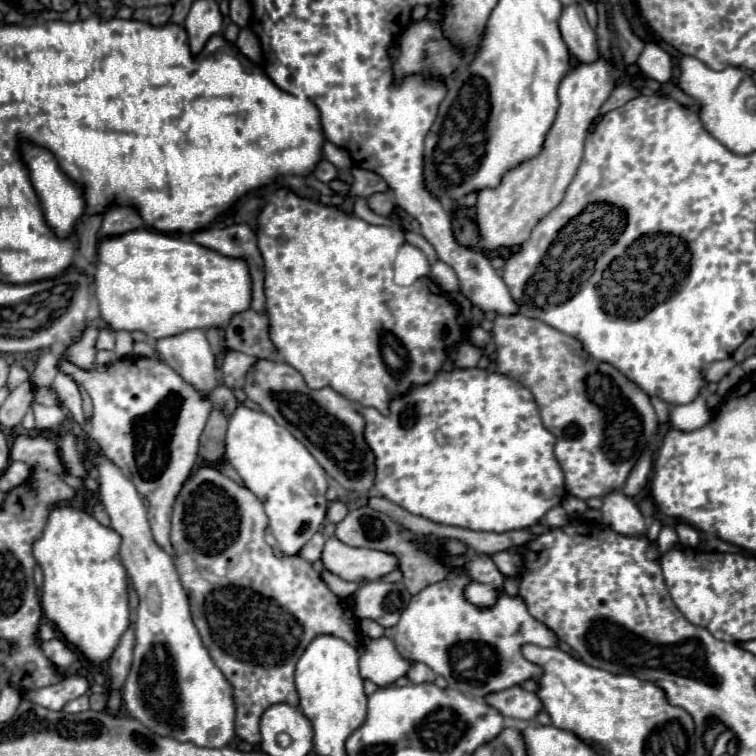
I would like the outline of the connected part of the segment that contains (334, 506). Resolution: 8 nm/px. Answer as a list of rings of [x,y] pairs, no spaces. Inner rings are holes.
[[[331,502],[327,508],[327,520],[333,524],[341,522],[345,518],[345,514],[347,514],[347,506],[343,502]]]

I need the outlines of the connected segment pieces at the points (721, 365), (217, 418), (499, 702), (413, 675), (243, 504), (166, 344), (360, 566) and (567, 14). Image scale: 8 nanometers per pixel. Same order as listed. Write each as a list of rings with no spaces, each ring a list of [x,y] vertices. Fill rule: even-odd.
[[[733,358],[721,360],[721,362],[713,362],[703,370],[703,378],[705,378],[705,382],[719,382],[733,366],[735,366]]]
[[[215,406],[209,414],[207,426],[201,436],[201,446],[199,446],[199,452],[207,462],[217,464],[223,458],[225,430],[227,430],[227,414],[223,412],[223,408]]]
[[[521,686],[491,692],[485,696],[485,702],[489,706],[495,706],[503,716],[519,720],[531,720],[541,710],[539,698],[535,698],[533,692],[527,692]]]
[[[411,662],[411,670],[407,672],[407,678],[415,684],[415,682],[433,682],[437,678],[437,674],[421,662]]]
[[[201,466],[187,478],[173,504],[171,518],[171,544],[175,548],[175,568],[181,584],[189,594],[191,618],[201,634],[205,648],[209,650],[215,666],[225,674],[233,686],[233,698],[237,706],[235,736],[249,744],[259,744],[259,718],[271,704],[299,704],[295,694],[293,672],[305,646],[319,634],[335,634],[353,646],[357,644],[359,620],[339,600],[327,584],[313,570],[313,562],[287,562],[277,558],[273,548],[265,542],[265,528],[269,520],[263,504],[247,486],[237,484],[229,476],[221,474],[215,466]]]
[[[187,330],[187,332],[181,332],[177,336],[161,338],[155,342],[155,350],[157,350],[159,358],[163,358],[163,362],[167,362],[183,380],[191,382],[191,386],[195,386],[199,392],[211,394],[215,404],[227,406],[227,414],[231,414],[237,408],[237,398],[233,396],[233,392],[227,386],[219,384],[215,354],[213,354],[207,338],[205,338],[205,330]]]
[[[327,538],[321,562],[329,572],[351,582],[379,580],[399,568],[395,554],[371,548],[353,548],[337,538]]]
[[[579,4],[563,6],[561,18],[559,18],[559,30],[569,52],[579,62],[593,62],[599,56],[595,30],[587,24],[587,18]]]

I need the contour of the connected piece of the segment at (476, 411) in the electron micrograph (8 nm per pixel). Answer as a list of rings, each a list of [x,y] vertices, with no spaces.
[[[453,368],[451,372],[439,370],[437,376],[427,382],[427,384],[415,384],[403,394],[401,398],[391,400],[389,404],[389,414],[383,416],[373,408],[359,408],[359,414],[365,418],[365,442],[369,450],[375,456],[375,482],[373,488],[379,492],[383,498],[399,504],[411,514],[423,516],[427,520],[439,522],[439,524],[449,524],[449,526],[459,526],[467,530],[483,530],[483,532],[509,532],[509,530],[521,530],[537,524],[543,514],[557,506],[563,496],[565,496],[565,486],[563,486],[563,472],[557,460],[551,456],[551,448],[555,444],[555,436],[543,426],[539,408],[535,406],[535,398],[531,390],[523,388],[517,380],[503,376],[499,372],[487,372],[481,368]]]

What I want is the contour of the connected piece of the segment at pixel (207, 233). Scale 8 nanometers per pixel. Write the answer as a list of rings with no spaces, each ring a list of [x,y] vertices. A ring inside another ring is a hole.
[[[233,224],[225,228],[205,228],[193,234],[193,242],[211,248],[227,258],[241,258],[249,266],[253,282],[253,300],[251,308],[263,312],[263,258],[257,258],[255,232],[247,224]]]

